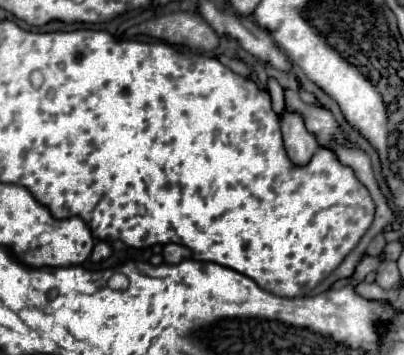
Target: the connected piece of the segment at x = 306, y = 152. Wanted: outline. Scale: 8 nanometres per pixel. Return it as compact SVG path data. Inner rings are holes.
M285 108L281 114L281 132L283 132L283 142L289 158L295 164L307 164L313 152L319 148L319 144L315 136L307 132L305 118L299 112Z

